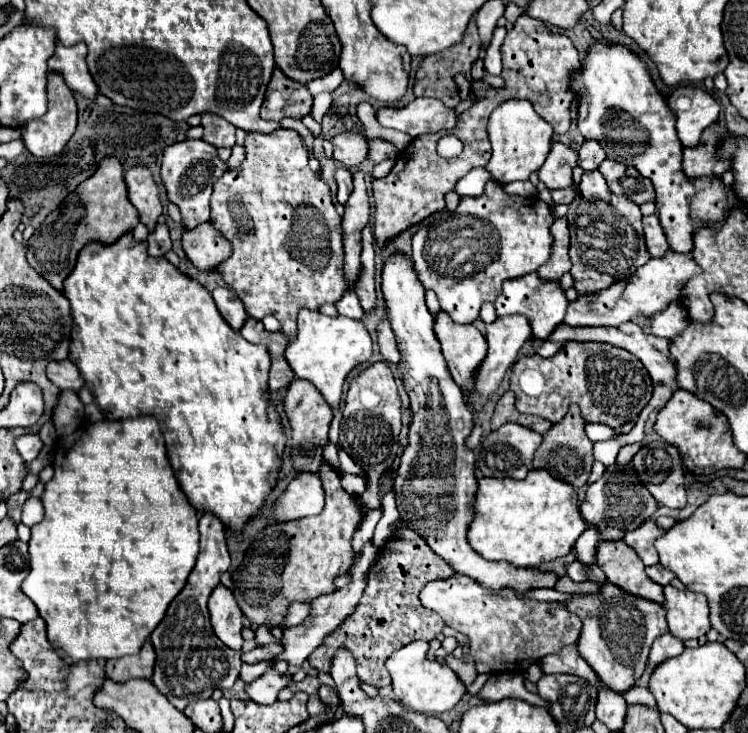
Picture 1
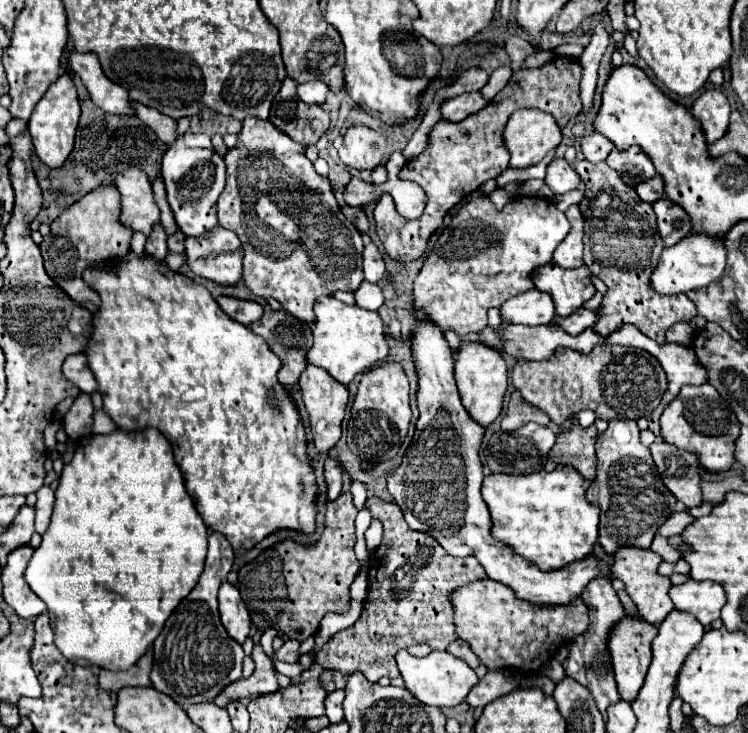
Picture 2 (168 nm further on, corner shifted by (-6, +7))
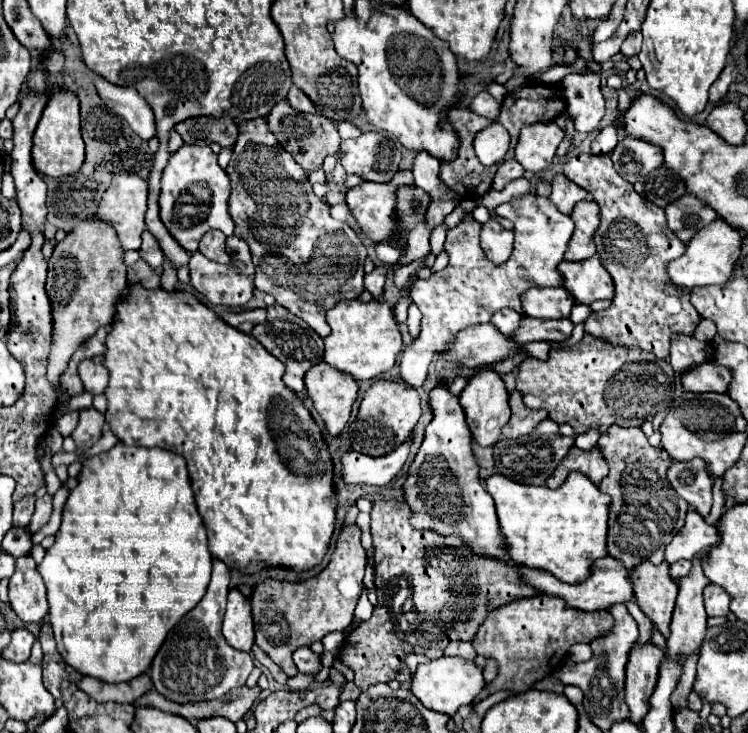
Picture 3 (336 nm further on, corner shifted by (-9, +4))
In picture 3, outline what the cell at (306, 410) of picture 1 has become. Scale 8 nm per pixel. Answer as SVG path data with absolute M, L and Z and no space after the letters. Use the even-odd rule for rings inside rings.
M320 362L306 374L306 390L316 412L322 416L326 430L332 436L338 436L350 418L358 384L348 374Z

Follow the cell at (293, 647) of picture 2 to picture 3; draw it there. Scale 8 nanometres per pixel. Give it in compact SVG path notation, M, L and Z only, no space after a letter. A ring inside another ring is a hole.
M300 648L294 652L294 664L298 668L298 672L308 672L308 674L314 674L320 670L320 656L316 656L310 648Z

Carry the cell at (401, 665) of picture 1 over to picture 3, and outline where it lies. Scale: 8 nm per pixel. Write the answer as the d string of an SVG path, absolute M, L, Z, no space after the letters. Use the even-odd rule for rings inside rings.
M436 658L430 660L428 664L420 664L412 676L412 694L430 710L434 712L442 712L442 714L456 714L458 708L462 704L470 704L480 690L484 688L484 678L482 678L482 670L468 660L462 658Z

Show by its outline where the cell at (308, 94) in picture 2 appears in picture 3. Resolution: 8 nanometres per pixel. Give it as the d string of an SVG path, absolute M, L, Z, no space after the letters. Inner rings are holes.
M296 86L290 88L288 102L292 102L292 106L300 112L316 112L316 106L312 106L312 100L308 96L304 96L304 92L300 92Z

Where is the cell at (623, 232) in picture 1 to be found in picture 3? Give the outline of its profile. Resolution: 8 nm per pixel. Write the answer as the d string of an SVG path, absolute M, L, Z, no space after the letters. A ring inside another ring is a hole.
M580 154L570 158L564 164L564 174L578 184L580 188L592 194L592 200L600 206L600 226L594 234L594 244L600 254L600 262L614 280L614 298L608 310L600 314L590 314L584 322L584 330L594 338L604 338L612 346L636 346L654 354L656 358L668 358L670 354L670 336L672 334L692 334L696 324L700 322L700 314L690 304L690 292L686 288L676 288L666 276L666 264L684 254L684 244L672 234L664 218L664 210L648 200L644 200L630 182L626 182L616 168L612 166L610 156L594 156L594 154Z

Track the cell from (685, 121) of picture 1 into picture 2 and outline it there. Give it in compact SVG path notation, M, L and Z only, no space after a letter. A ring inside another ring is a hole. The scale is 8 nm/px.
M707 89L693 105L691 111L703 125L703 133L709 143L721 139L729 127L731 107L727 97L717 89Z

